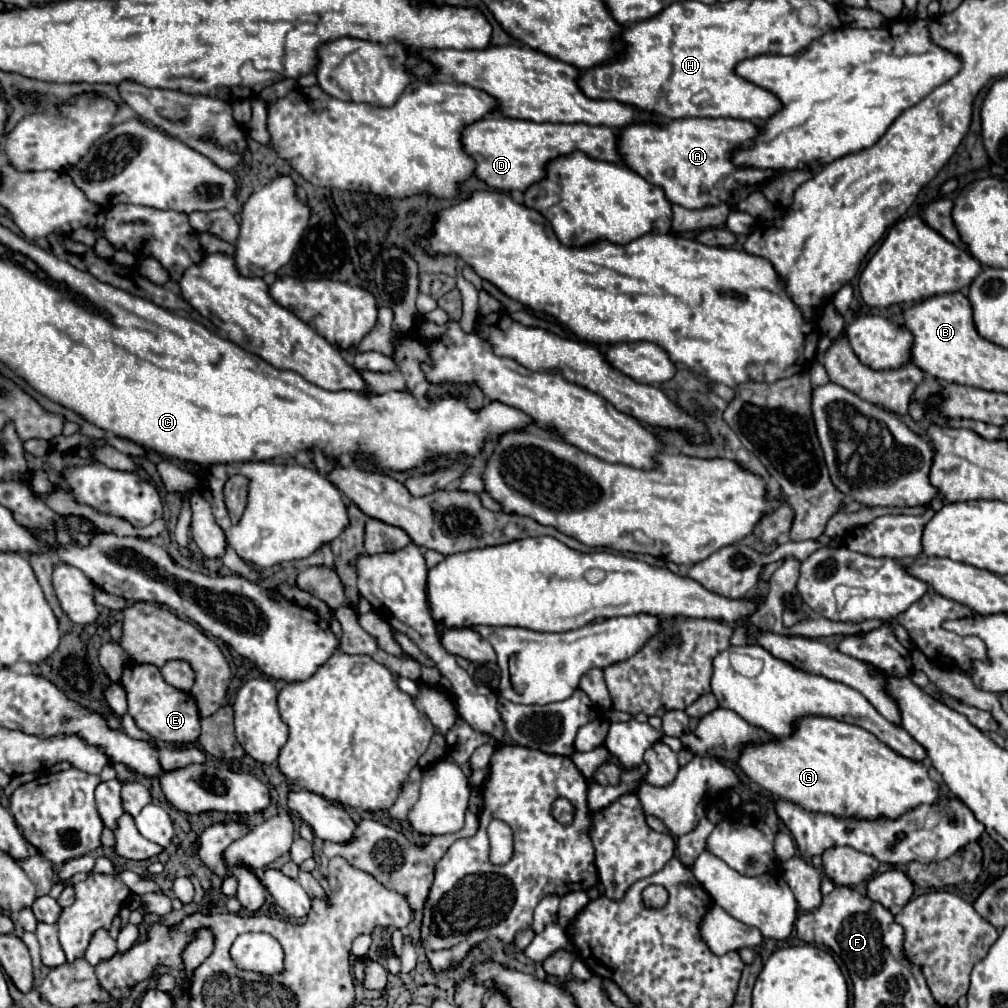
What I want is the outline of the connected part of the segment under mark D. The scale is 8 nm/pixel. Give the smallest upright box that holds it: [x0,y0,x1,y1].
[460,116,620,192]

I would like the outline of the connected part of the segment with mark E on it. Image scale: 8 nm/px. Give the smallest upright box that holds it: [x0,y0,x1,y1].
[120,664,200,742]

